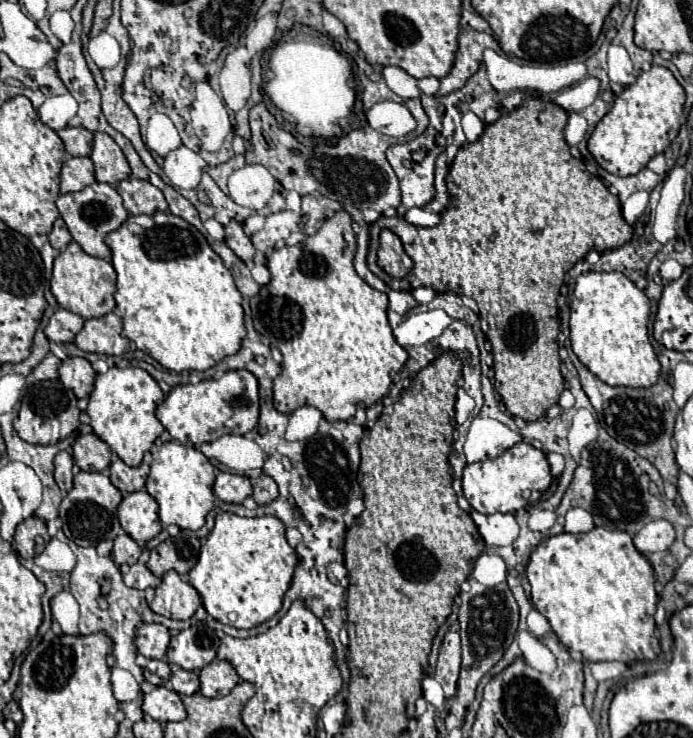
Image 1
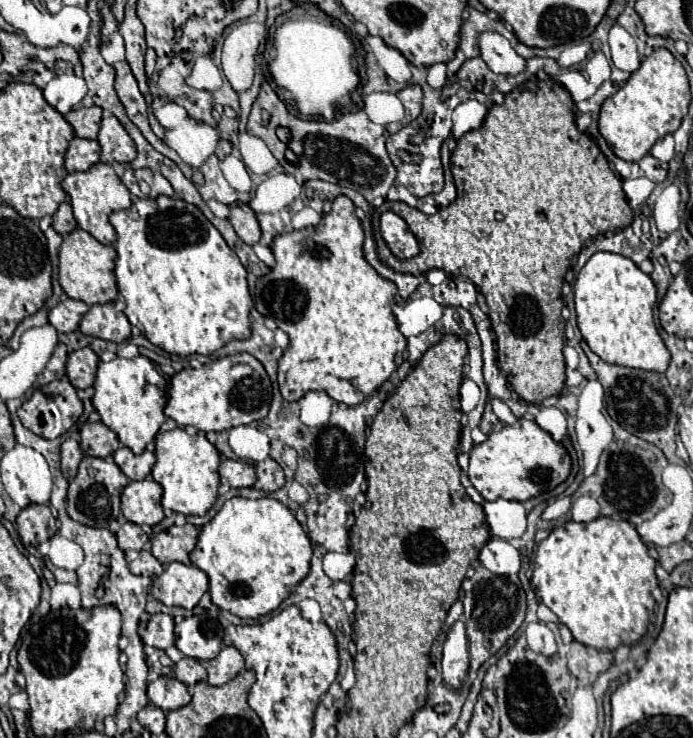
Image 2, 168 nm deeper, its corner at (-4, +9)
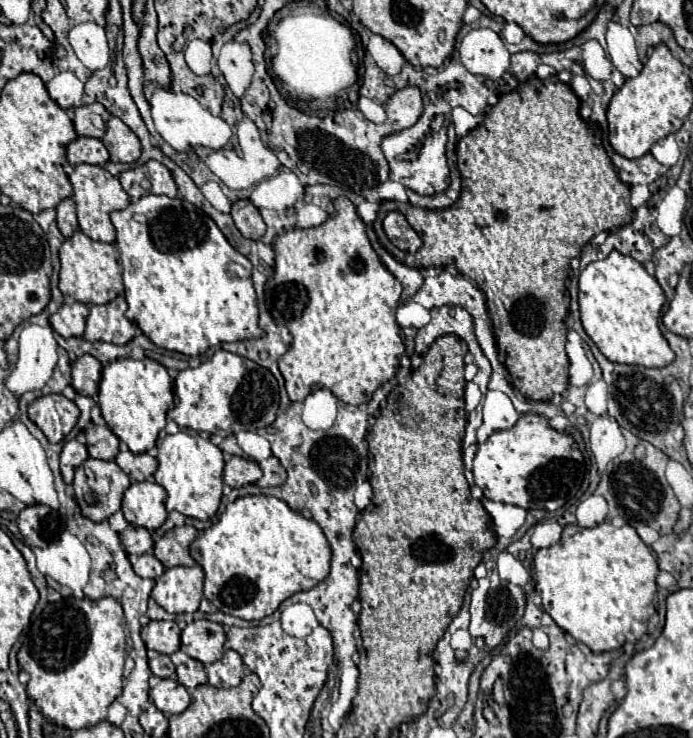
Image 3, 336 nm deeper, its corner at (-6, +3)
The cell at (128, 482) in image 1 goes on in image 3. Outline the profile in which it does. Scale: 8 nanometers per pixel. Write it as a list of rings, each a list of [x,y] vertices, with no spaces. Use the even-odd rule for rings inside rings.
[[[127,447],[119,451],[115,457],[115,463],[131,477],[131,481],[145,481],[151,479],[155,469],[157,469],[157,459],[151,457],[149,453],[131,453]]]

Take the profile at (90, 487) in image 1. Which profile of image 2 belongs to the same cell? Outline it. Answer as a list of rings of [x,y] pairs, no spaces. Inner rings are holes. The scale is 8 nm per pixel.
[[[83,457],[79,465],[79,473],[73,481],[69,481],[69,493],[67,493],[67,515],[87,527],[109,527],[111,521],[115,521],[121,513],[121,493],[129,479],[121,473],[121,469],[111,459],[99,459],[99,457]],[[89,469],[95,469],[95,475],[89,475]]]

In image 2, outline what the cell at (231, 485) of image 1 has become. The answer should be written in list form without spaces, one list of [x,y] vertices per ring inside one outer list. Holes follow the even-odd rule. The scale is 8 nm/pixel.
[[[223,459],[221,467],[219,467],[219,477],[221,477],[221,485],[227,485],[227,487],[235,487],[235,489],[253,487],[255,467],[249,463]]]

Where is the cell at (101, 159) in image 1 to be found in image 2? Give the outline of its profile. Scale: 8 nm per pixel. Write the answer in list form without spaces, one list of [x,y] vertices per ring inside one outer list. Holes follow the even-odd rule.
[[[113,115],[103,117],[97,141],[101,145],[101,163],[127,165],[137,157],[133,139],[127,135],[123,125]]]

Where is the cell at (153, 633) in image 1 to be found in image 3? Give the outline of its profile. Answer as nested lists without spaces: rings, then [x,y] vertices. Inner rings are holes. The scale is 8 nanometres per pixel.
[[[151,621],[141,629],[141,637],[149,649],[173,655],[181,645],[181,629],[175,621]]]

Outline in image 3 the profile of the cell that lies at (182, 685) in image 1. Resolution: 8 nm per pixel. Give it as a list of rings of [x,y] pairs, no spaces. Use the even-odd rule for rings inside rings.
[[[189,659],[187,663],[177,667],[177,679],[181,685],[185,685],[187,689],[193,689],[197,685],[207,683],[207,675],[203,669],[203,663],[197,659]]]

